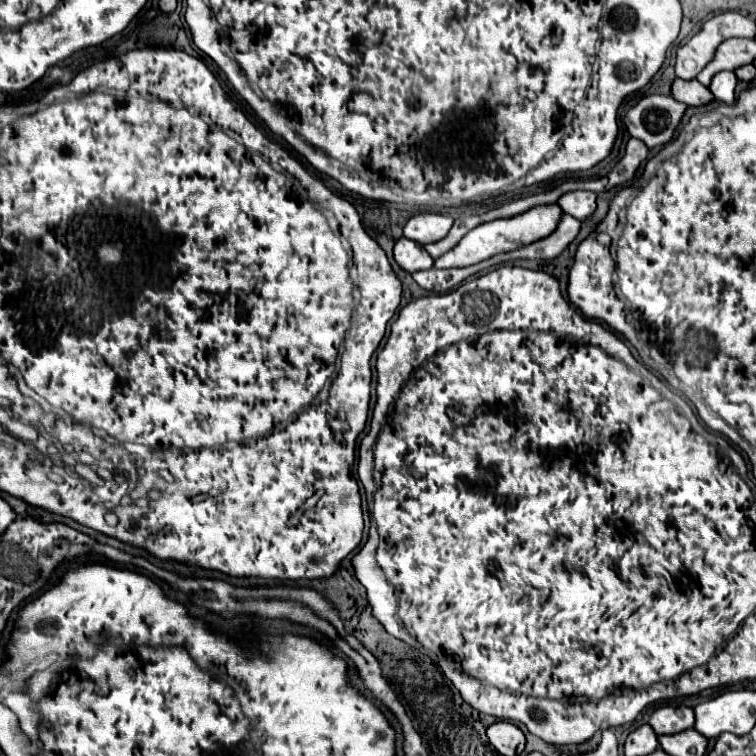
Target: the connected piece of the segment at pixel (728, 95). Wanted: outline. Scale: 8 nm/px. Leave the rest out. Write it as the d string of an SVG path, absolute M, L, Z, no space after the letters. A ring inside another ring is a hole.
M724 70L724 72L718 72L718 74L712 78L712 82L710 82L708 88L710 88L710 92L714 94L716 100L720 100L720 102L724 102L724 104L734 104L734 100L736 100L736 98L734 98L736 82L738 82L736 74Z

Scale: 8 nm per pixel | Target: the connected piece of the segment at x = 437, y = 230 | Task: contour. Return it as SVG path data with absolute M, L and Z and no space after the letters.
M424 212L424 214L416 214L412 216L406 226L404 226L404 236L416 240L418 244L430 244L430 242L438 242L442 240L448 230L452 228L452 218L446 214L432 214L432 212Z

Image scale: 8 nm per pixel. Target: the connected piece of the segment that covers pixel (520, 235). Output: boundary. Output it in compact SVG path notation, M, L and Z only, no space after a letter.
M540 204L540 206L534 206L534 208L526 210L524 214L516 214L512 218L486 222L486 224L476 226L474 230L470 230L450 252L436 258L434 266L436 268L464 268L464 266L472 266L472 264L478 264L482 260L488 260L494 254L522 248L526 244L532 244L532 242L552 234L560 216L562 216L562 210L560 210L558 204Z

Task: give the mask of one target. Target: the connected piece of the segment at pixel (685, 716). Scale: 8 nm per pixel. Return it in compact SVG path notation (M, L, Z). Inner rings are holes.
M662 706L652 712L648 724L656 734L676 734L692 728L694 712L688 706Z

